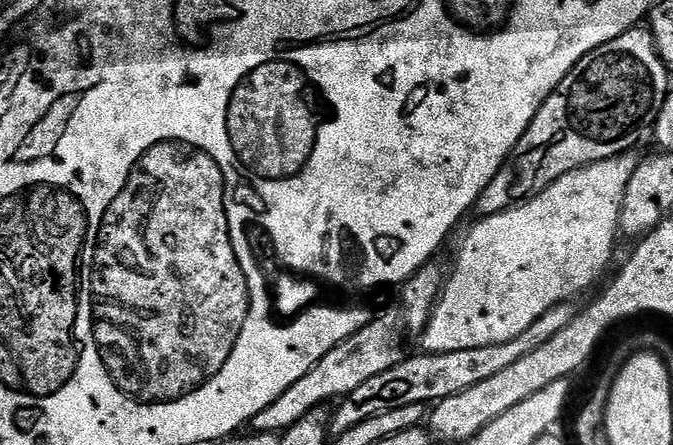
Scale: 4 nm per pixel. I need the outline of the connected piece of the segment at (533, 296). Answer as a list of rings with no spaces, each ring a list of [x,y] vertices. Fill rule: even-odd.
[[[629,150],[609,160],[599,160],[574,170],[544,192],[517,203],[504,212],[477,219],[477,224],[464,236],[452,273],[447,273],[442,291],[424,327],[424,352],[474,350],[474,346],[494,346],[518,338],[546,310],[571,301],[580,288],[588,288],[604,272],[616,248],[620,232],[620,211],[626,186],[638,163],[635,151]]]

